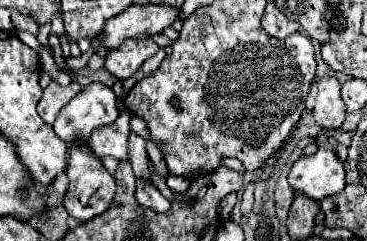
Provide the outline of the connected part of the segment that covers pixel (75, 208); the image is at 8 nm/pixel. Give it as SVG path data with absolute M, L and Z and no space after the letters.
M77 140L69 146L69 166L67 166L67 178L69 178L69 188L63 198L63 206L69 212L69 216L87 222L99 214L103 214L115 196L115 180L113 176L105 170L97 154L93 154L91 146L87 140Z

